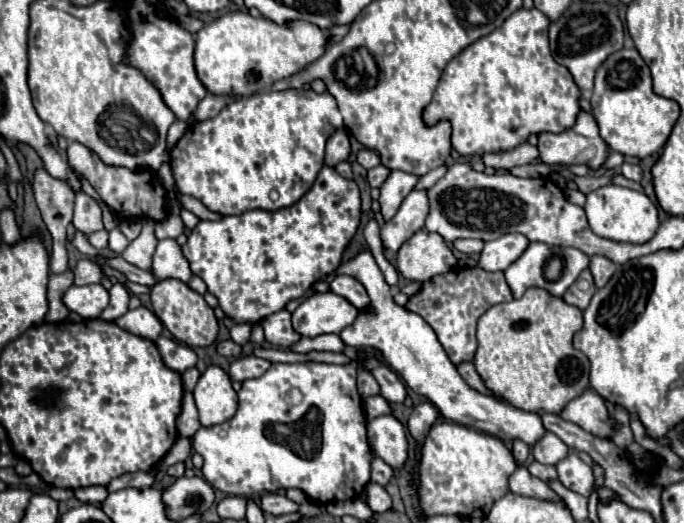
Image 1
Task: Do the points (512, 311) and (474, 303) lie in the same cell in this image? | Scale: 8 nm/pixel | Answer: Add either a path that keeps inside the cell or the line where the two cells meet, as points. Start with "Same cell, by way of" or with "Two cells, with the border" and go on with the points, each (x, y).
Two cells, with the border (474, 362), (477, 351), (478, 319), (490, 307), (512, 301), (515, 298)

